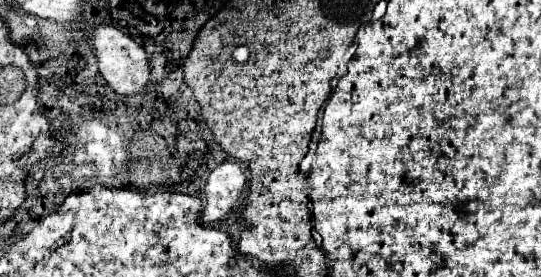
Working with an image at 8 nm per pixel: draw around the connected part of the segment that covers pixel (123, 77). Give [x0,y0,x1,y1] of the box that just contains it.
[88,24,150,94]

